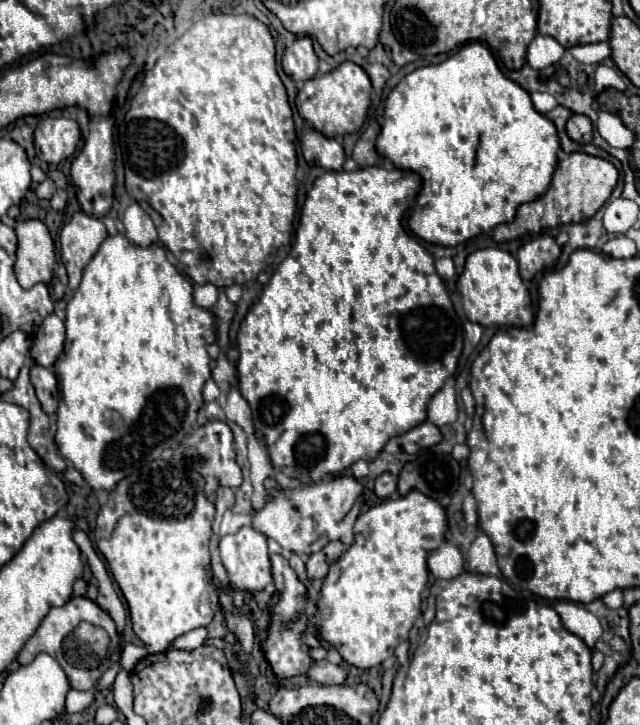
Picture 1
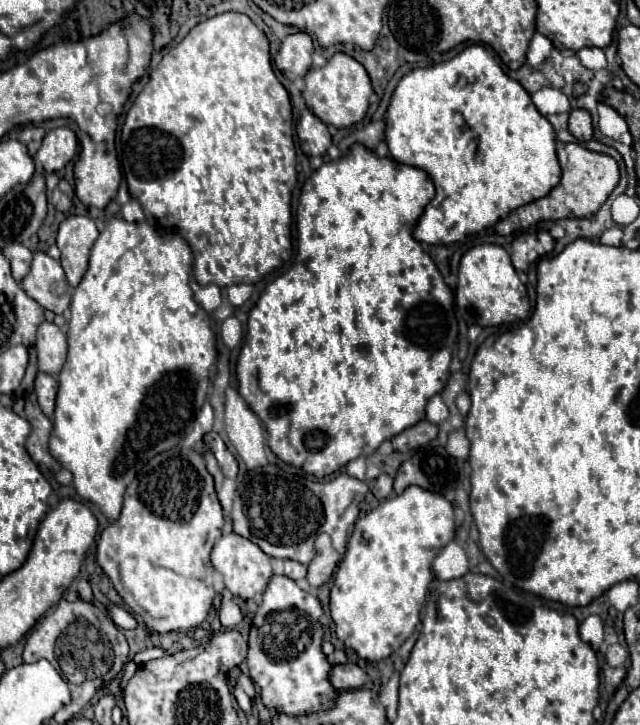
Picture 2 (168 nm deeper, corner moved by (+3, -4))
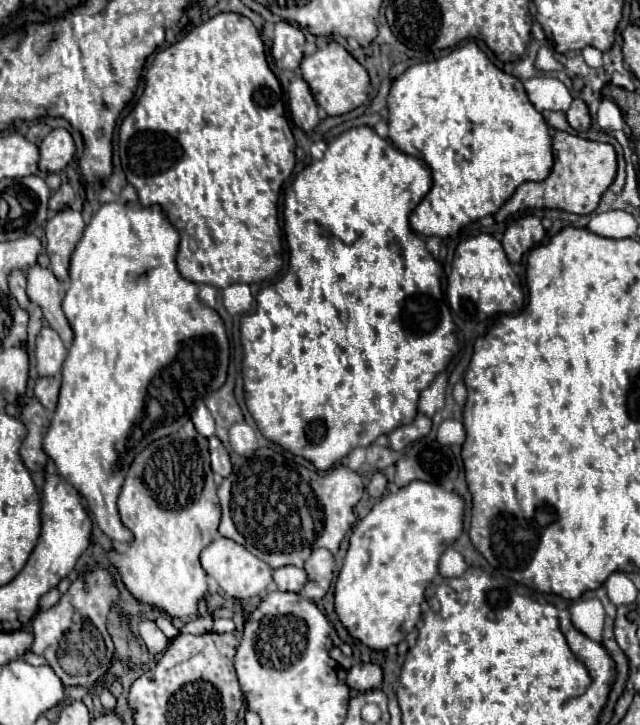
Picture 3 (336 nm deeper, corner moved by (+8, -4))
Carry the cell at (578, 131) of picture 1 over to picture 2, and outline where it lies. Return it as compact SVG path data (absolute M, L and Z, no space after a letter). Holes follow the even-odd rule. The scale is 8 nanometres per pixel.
M572 110L568 120L568 130L578 142L588 142L592 138L592 120L586 110Z

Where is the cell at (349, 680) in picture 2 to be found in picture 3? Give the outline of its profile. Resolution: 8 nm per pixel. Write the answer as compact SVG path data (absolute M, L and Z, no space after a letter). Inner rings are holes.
M371 662L355 664L355 666L347 672L347 684L349 684L353 690L359 690L359 692L373 690L373 688L381 686L381 682L383 682L383 670L381 670L381 666L371 664Z

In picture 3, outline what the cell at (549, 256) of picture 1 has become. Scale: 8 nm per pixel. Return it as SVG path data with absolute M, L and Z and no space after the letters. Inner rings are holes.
M521 216L507 226L501 242L509 262L515 264L521 260L525 252L541 244L543 238L545 238L545 230L541 226L541 220L537 216Z

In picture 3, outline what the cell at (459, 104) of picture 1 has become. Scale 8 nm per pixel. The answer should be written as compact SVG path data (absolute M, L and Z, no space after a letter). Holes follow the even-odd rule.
M467 42L465 46L453 50L451 54L439 58L439 60L433 60L433 62L423 62L423 64L415 64L411 68L407 68L395 82L393 82L393 92L389 92L389 98L387 98L387 108L389 108L389 138L395 142L395 146L399 146L399 150L407 150L407 154L419 154L419 158L423 158L429 166L431 166L431 174L433 174L433 186L431 190L427 192L427 196L419 202L419 206L413 210L411 214L411 228L417 232L417 234L423 234L423 236L439 236L439 238L447 238L447 236L455 236L463 226L483 218L483 216L489 216L489 214L495 214L515 192L517 186L521 186L523 182L541 182L549 176L551 168L553 168L553 150L551 150L551 130L545 122L545 118L535 110L535 106L529 102L527 98L527 92L521 84L519 78L511 76L511 74L505 74L503 70L499 70L483 50L479 50L479 46L475 42ZM479 136L495 136L495 144L485 140L485 138L479 138Z

